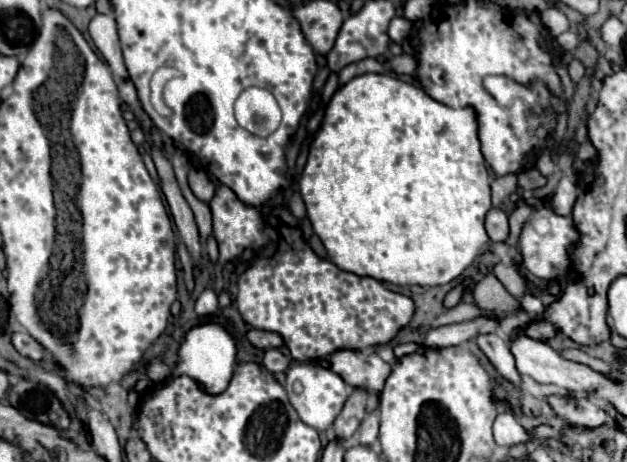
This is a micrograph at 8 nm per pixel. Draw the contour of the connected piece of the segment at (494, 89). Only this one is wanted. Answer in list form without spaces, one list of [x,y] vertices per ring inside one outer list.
[[[486,77],[484,79],[484,87],[486,91],[502,105],[502,107],[510,107],[514,103],[514,99],[524,99],[530,107],[538,105],[538,95],[534,91],[530,91],[528,87],[508,79],[508,77]]]

